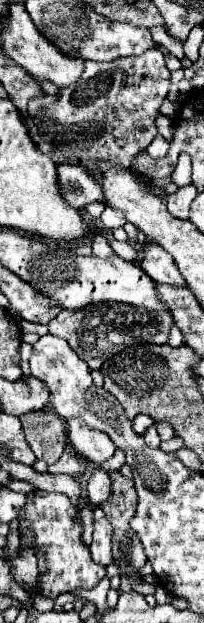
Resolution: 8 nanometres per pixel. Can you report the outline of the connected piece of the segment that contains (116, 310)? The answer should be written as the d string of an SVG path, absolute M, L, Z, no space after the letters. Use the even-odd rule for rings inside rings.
M92 303L78 311L64 309L48 323L48 333L66 339L90 369L100 369L104 361L128 347L144 343L166 343L172 325L174 321L168 319L168 315L156 315L156 311L144 311L144 307L128 307L124 303Z

